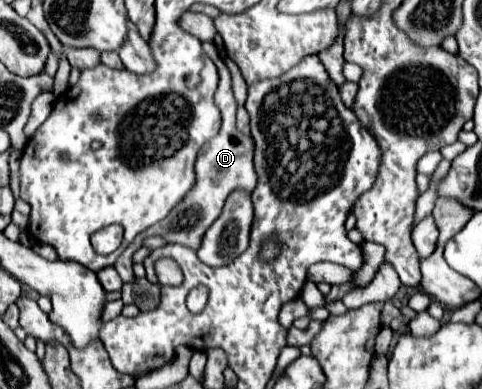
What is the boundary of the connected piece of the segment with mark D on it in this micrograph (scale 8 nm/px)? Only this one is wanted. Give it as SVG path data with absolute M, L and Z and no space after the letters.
M204 41L202 49L214 61L214 65L218 67L220 83L218 83L218 89L216 89L216 105L222 111L222 129L212 141L208 141L200 149L200 153L196 157L196 185L194 185L192 191L188 191L188 197L184 197L184 201L180 201L180 205L176 205L176 209L172 209L172 213L168 213L168 217L164 217L164 221L160 221L160 223L148 227L144 233L136 235L132 245L128 245L128 249L124 249L122 255L118 257L114 267L120 273L122 281L132 281L134 279L132 255L134 255L134 251L138 251L142 247L142 241L148 235L160 235L168 243L178 243L178 245L184 245L184 247L190 247L190 249L198 251L204 233L220 217L226 197L236 189L244 189L246 193L252 193L254 187L256 187L256 171L254 171L254 163L252 163L254 139L236 129L236 99L232 95L232 77L228 73L228 67L220 59L216 47L210 41Z

